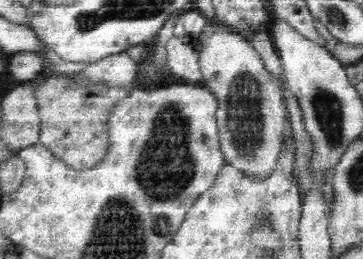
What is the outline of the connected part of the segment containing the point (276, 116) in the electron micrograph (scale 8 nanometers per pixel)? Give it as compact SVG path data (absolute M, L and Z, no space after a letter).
M216 26L216 30L210 38L206 38L206 42L198 42L197 62L200 63L200 72L203 76L202 84L206 84L206 89L214 93L218 103L215 117L219 130L219 147L226 164L242 170L252 178L268 178L280 159L284 136L290 131L287 108L282 102L282 91L275 76L267 71L261 56L246 37L224 26Z

